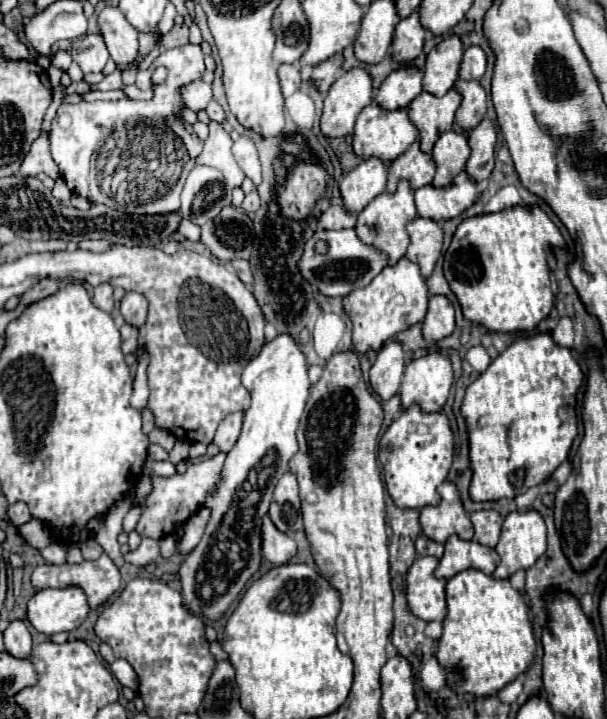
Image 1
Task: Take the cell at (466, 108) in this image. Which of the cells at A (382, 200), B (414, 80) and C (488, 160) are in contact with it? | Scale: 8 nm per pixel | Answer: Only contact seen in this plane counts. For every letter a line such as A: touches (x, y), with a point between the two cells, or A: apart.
A: apart
B: apart
C: touches (478, 124)

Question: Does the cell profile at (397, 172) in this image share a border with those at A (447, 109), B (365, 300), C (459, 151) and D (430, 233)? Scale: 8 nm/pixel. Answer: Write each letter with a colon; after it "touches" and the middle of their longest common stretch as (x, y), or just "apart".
A: touches (421, 147)
B: apart
C: touches (435, 166)
D: apart

